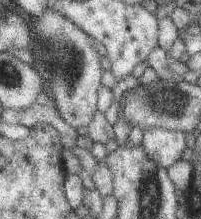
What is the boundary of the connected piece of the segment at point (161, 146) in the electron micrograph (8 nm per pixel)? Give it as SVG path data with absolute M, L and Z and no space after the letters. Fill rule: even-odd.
M148 128L143 131L139 145L146 157L156 165L167 168L181 159L184 151L184 132L165 130L164 128Z

